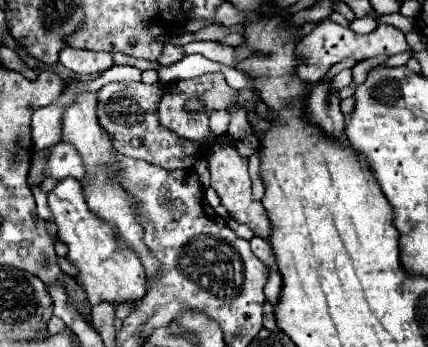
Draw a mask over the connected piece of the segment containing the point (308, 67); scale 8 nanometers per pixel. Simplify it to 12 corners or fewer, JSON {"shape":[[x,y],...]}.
{"shape":[[320,21],[296,46],[298,77],[318,83],[348,57],[410,51],[402,31],[368,35]]}

